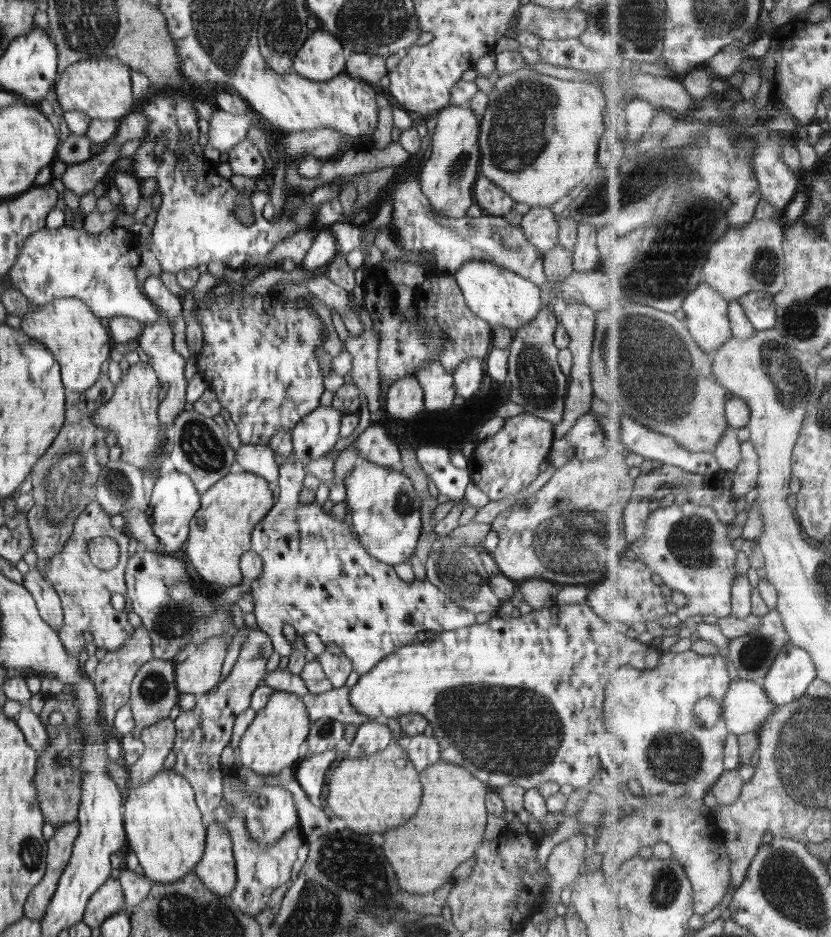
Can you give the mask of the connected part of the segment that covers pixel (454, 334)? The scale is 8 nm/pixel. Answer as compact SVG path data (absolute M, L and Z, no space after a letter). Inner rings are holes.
M454 274L426 279L422 289L426 291L428 297L428 305L424 310L426 318L440 324L446 334L446 347L439 358L442 366L452 372L463 360L472 357L482 360L492 347L492 328L468 308Z

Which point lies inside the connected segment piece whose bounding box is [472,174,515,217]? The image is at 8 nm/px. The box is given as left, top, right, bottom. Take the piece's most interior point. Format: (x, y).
(492, 200)

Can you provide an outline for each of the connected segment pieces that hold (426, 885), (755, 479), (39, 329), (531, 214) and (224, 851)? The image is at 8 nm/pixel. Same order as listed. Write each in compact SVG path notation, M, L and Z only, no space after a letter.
M441 760L420 772L420 782L424 786L420 810L404 826L386 832L382 844L382 850L398 876L400 888L410 894L434 892L446 884L462 862L474 856L476 846L484 841L488 814L484 800L489 787L463 766Z
M752 438L743 442L744 461L738 467L734 474L733 489L738 498L750 494L754 488L759 486L759 480L762 474L762 465L760 464L760 451L758 445L752 441Z
M66 297L31 309L22 316L20 330L54 355L66 392L82 394L98 381L102 365L110 356L111 336L100 320L84 301Z
M551 206L531 207L522 217L521 228L524 237L537 247L543 258L559 243L558 219L552 213Z
M214 820L206 824L206 848L194 872L214 896L230 897L236 886L232 840L228 830Z

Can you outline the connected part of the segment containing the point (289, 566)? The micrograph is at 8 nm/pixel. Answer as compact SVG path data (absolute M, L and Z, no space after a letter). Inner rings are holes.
M287 461L278 466L278 502L268 511L268 515L258 523L251 534L251 549L262 557L262 573L249 582L250 595L254 600L254 615L258 628L266 631L272 639L273 648L280 657L306 653L307 647L302 636L306 632L316 632L324 645L335 644L352 662L352 670L359 675L366 674L391 652L415 642L416 634L422 631L442 633L454 631L475 624L475 615L468 609L448 600L428 580L405 582L398 577L393 566L370 556L360 544L358 533L350 528L347 521L340 521L323 508L317 501L300 503L299 494L306 478L305 464ZM289 624L296 629L296 639L288 640L283 628Z

